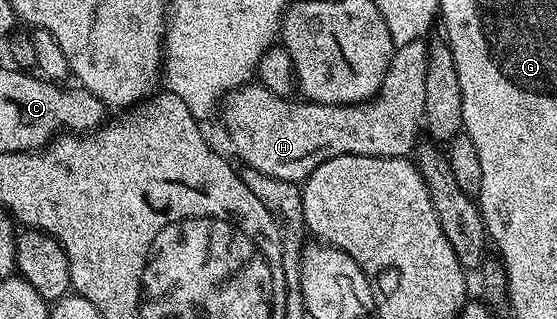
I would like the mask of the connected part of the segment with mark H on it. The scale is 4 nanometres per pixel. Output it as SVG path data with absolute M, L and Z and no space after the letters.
M425 39L408 42L394 49L390 65L384 74L382 88L371 100L360 104L315 104L298 98L278 96L261 82L249 82L226 94L220 113L226 119L226 132L234 152L245 167L260 170L272 178L298 184L304 182L328 158L356 154L357 156L409 157L419 143L418 131L424 128L424 86L426 85L426 63L430 60Z

